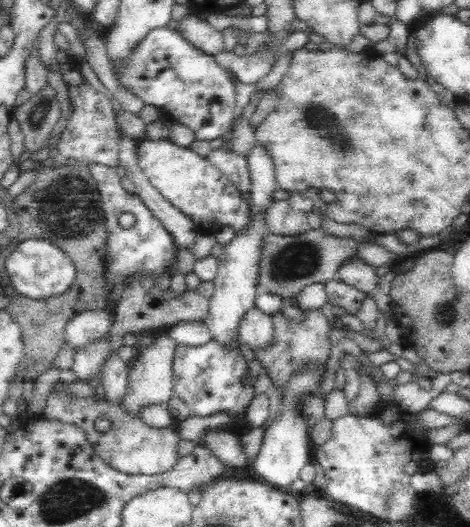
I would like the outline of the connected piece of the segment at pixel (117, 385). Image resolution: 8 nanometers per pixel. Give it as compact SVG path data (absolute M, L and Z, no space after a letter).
M111 354L100 367L100 381L105 391L105 399L111 402L121 402L127 392L130 362L125 362Z

